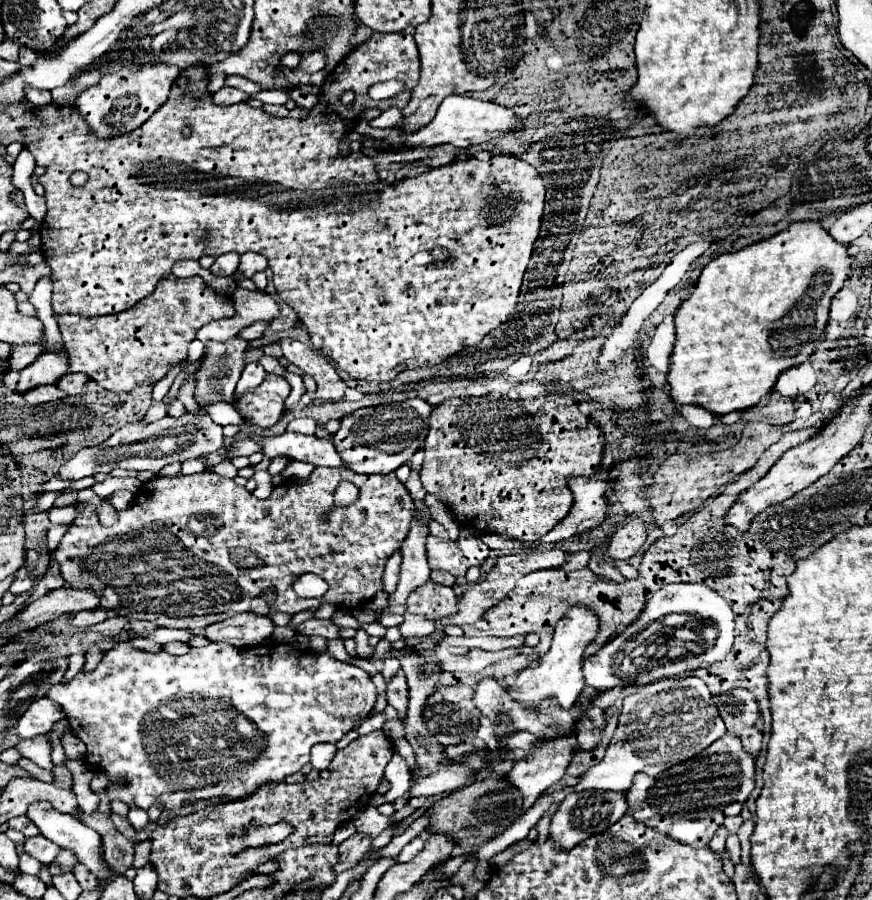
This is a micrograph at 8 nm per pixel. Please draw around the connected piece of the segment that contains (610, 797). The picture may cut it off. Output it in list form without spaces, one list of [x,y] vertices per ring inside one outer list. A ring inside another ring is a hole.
[[[590,791],[590,793],[572,793],[566,797],[550,823],[550,839],[560,845],[560,849],[570,851],[580,841],[604,833],[610,825],[614,825],[626,813],[626,799],[624,793],[614,791]]]

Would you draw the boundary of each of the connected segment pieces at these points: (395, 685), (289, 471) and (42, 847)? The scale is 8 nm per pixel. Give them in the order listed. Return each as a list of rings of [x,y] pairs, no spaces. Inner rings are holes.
[[[396,675],[392,681],[388,681],[388,705],[392,705],[398,711],[398,717],[404,719],[406,717],[406,709],[408,709],[408,685],[406,685],[406,677],[404,675]]]
[[[291,460],[282,474],[287,481],[293,480],[293,478],[295,480],[304,479],[309,476],[309,472],[312,471],[313,468],[309,463]]]
[[[36,835],[36,837],[30,837],[24,841],[24,851],[28,855],[32,855],[34,859],[38,859],[40,863],[52,863],[54,857],[60,853],[60,847],[54,845],[50,839]]]

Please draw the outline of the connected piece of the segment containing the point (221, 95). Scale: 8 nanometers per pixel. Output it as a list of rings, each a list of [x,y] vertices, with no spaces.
[[[222,87],[220,91],[216,91],[216,93],[212,95],[212,99],[214,99],[216,105],[232,105],[232,103],[246,101],[248,95],[242,93],[242,91],[238,91],[238,89],[232,89],[232,87]]]

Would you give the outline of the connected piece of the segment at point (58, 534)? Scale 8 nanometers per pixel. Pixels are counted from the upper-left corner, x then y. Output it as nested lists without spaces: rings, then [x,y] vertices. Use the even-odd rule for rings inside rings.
[[[52,525],[52,527],[50,527],[50,531],[48,531],[48,545],[50,545],[50,553],[58,547],[60,539],[62,539],[62,535],[68,531],[68,527],[70,527],[70,525]]]

